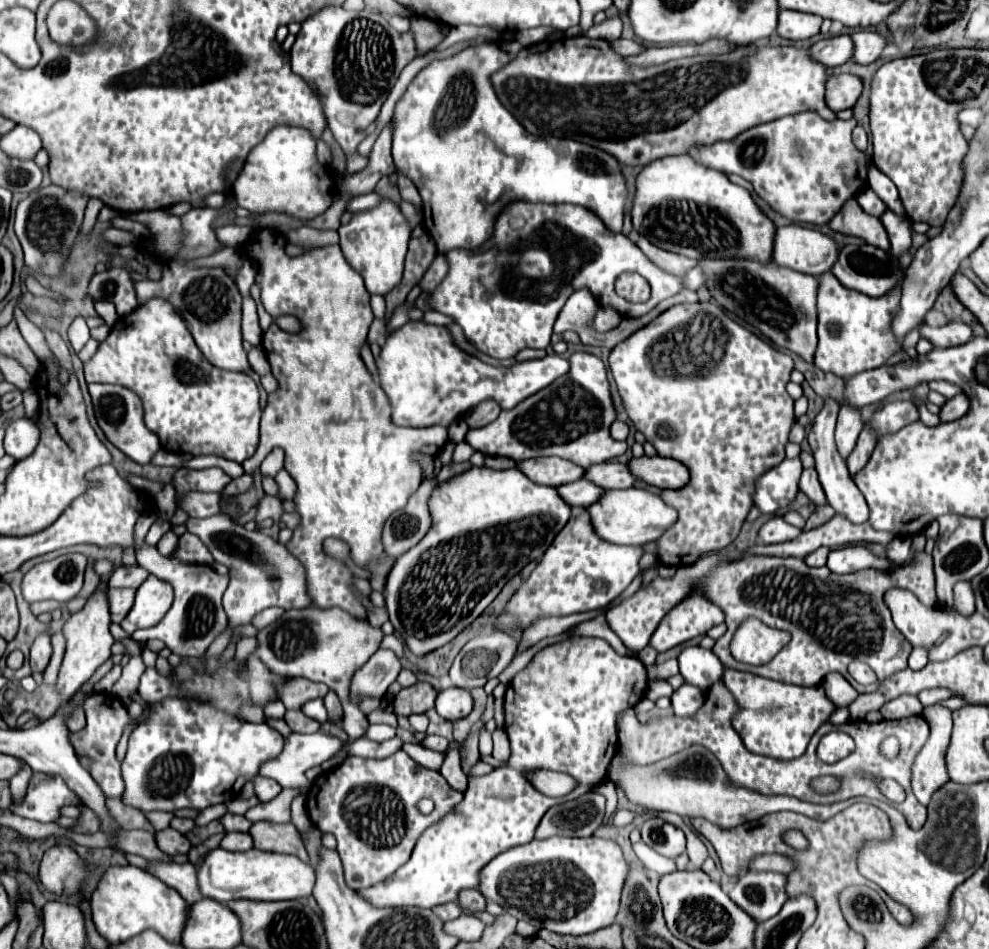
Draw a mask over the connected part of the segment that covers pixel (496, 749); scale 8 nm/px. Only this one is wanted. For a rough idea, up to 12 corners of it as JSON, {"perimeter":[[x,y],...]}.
{"perimeter":[[505,729],[493,731],[493,757],[509,759]]}

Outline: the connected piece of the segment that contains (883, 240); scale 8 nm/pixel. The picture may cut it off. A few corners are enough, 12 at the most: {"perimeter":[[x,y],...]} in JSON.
{"perimeter":[[855,199],[831,219],[837,233],[859,237],[883,251],[889,239],[883,223]]}

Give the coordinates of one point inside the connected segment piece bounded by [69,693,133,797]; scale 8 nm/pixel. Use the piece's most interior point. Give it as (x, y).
(106, 715)

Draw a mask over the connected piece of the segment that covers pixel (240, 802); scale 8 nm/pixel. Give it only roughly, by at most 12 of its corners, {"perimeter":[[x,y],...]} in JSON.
{"perimeter":[[257,797],[227,801],[229,813],[245,815],[259,803]]}

